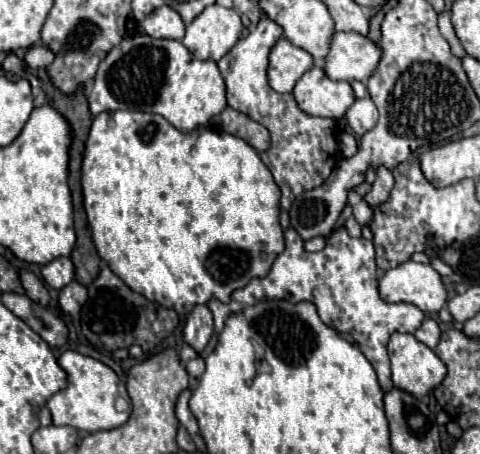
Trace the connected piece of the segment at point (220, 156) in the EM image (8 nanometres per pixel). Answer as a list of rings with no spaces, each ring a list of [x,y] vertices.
[[[117,111],[113,117],[109,117],[107,113],[101,113],[93,119],[93,125],[85,143],[81,185],[83,185],[83,205],[87,211],[93,243],[97,247],[99,257],[105,259],[107,265],[113,269],[113,273],[117,273],[135,293],[145,295],[149,301],[155,301],[165,309],[175,309],[179,315],[187,315],[195,305],[207,303],[209,299],[219,299],[227,303],[229,293],[233,293],[233,289],[245,287],[255,277],[265,277],[265,273],[269,273],[277,255],[285,249],[285,237],[279,223],[281,191],[271,171],[257,155],[257,151],[249,143],[245,143],[241,137],[231,133],[217,133],[209,127],[197,127],[189,133],[183,133],[175,129],[161,115],[143,113],[143,111]]]

